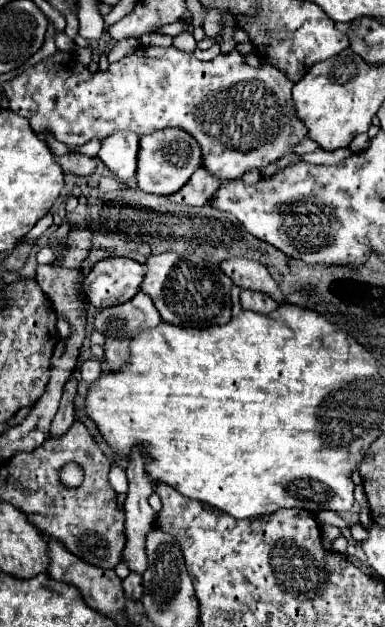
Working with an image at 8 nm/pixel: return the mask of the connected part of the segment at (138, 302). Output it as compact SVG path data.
M138 292L132 300L124 302L124 304L118 304L118 306L112 306L112 308L104 308L98 312L96 320L94 320L94 328L100 330L104 336L106 336L106 346L104 346L104 356L106 356L106 362L108 362L108 368L110 370L116 370L120 368L124 362L126 362L126 356L128 356L128 346L132 342L134 336L138 336L140 332L148 330L148 328L154 328L162 322L158 310L154 308L152 304L152 298Z

